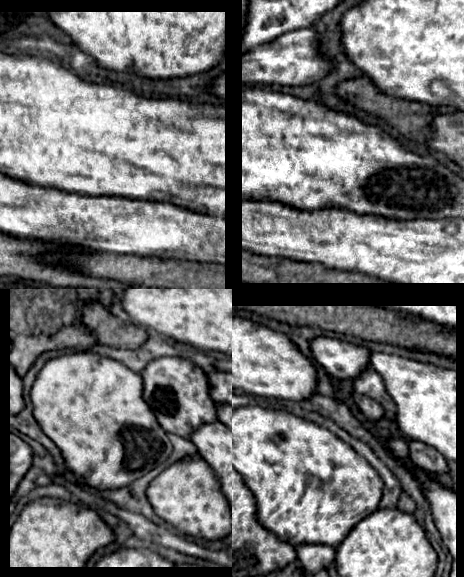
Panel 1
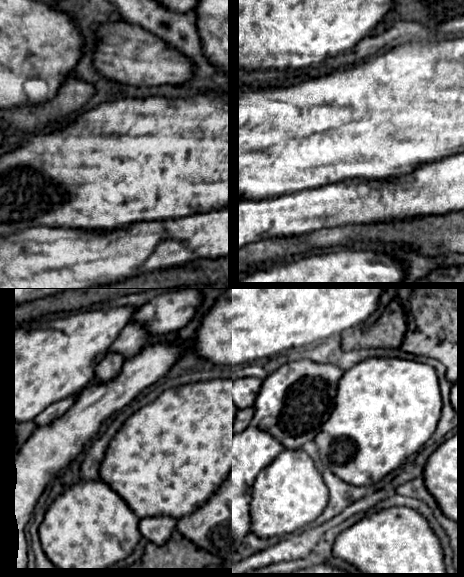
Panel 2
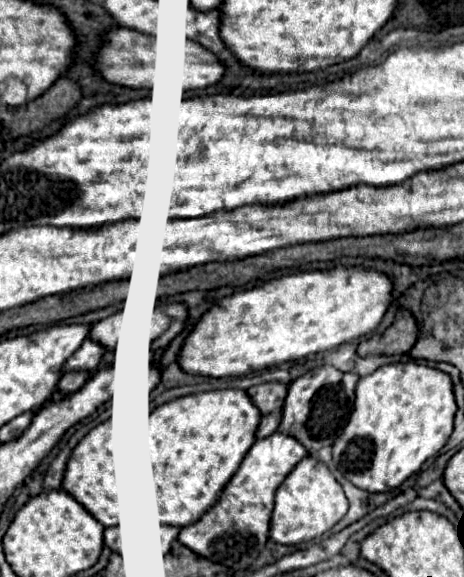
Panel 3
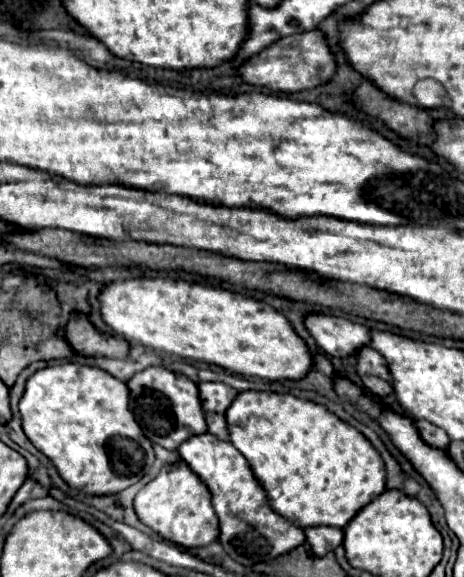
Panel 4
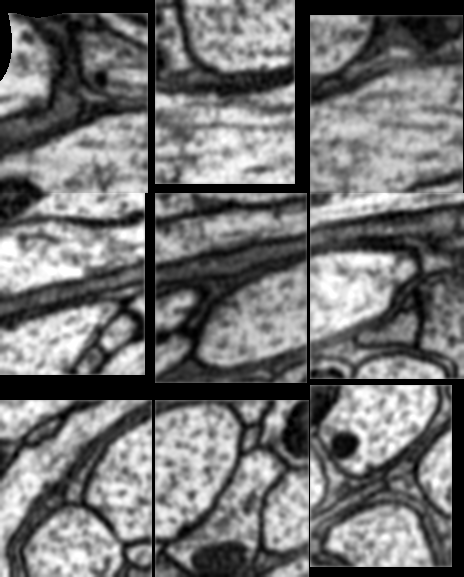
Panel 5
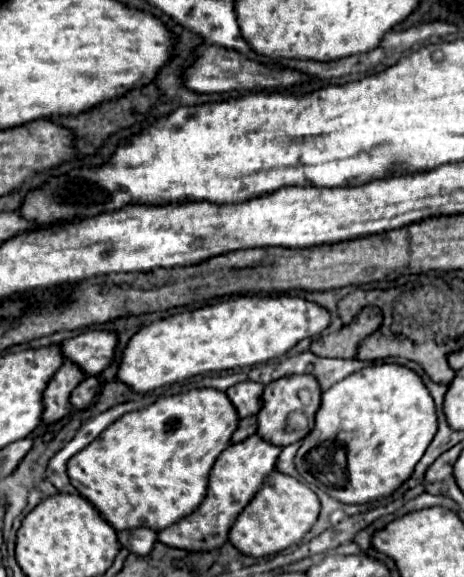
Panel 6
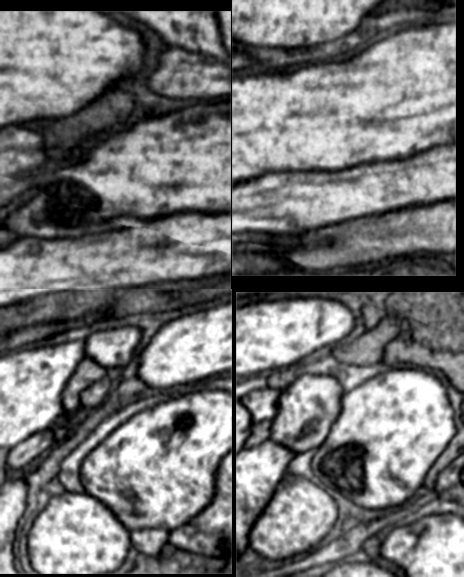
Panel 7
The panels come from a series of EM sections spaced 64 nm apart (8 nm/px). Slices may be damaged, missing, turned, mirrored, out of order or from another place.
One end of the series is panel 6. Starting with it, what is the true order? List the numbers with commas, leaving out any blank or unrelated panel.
6, 7, 1, 4, 3, 2, 5

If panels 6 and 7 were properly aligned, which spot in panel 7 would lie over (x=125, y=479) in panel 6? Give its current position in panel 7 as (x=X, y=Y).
(x=135, y=479)

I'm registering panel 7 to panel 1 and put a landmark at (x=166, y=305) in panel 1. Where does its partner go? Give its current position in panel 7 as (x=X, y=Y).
(x=321, y=322)

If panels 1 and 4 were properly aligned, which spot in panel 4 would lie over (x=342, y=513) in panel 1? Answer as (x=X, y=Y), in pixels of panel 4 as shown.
(x=350, y=496)

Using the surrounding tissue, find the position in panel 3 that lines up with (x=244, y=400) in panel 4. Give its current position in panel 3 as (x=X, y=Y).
(x=238, y=400)

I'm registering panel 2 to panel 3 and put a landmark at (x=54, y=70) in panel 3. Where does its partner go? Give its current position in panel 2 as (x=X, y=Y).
(x=75, y=69)

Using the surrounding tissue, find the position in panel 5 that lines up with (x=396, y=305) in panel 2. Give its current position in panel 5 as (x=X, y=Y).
(x=403, y=304)

